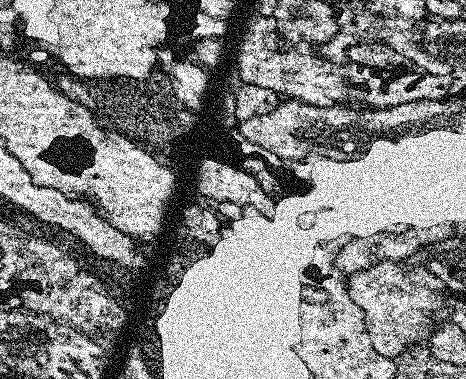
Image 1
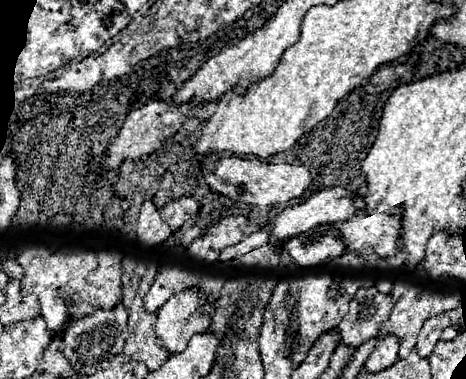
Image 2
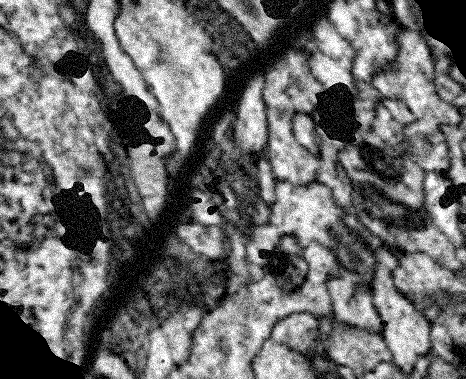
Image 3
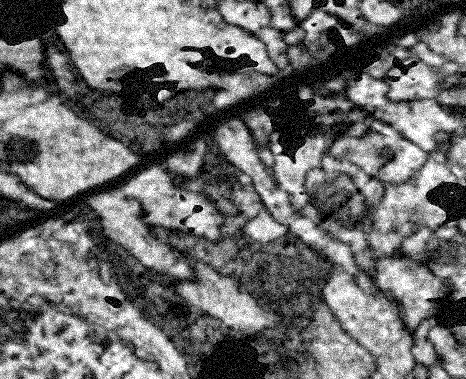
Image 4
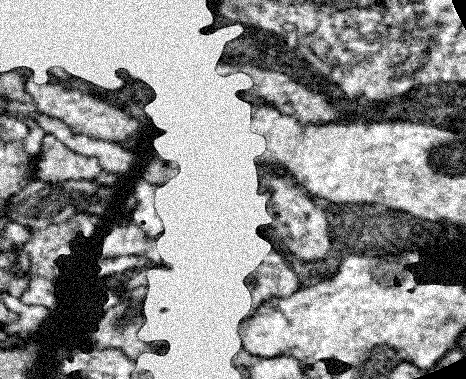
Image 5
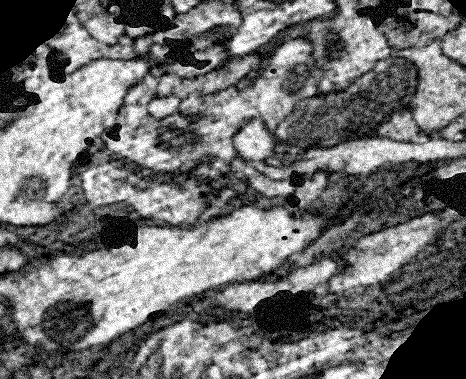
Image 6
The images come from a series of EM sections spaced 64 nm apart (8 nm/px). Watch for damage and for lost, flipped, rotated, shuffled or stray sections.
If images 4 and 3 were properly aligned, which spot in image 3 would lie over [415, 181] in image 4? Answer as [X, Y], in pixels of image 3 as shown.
[353, 322]

